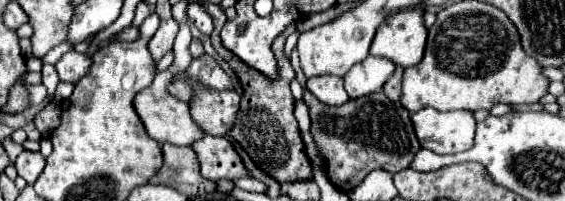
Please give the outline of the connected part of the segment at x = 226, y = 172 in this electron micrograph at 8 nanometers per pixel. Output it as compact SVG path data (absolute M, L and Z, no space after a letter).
M205 135L203 139L193 141L191 149L197 153L201 175L205 179L217 181L217 179L235 179L249 175L241 163L241 157L225 137Z

